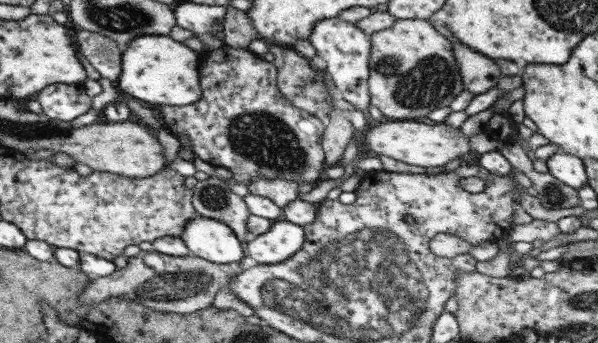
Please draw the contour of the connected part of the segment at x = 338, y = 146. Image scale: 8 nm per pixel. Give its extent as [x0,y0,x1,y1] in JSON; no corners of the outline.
[321,109,354,166]

